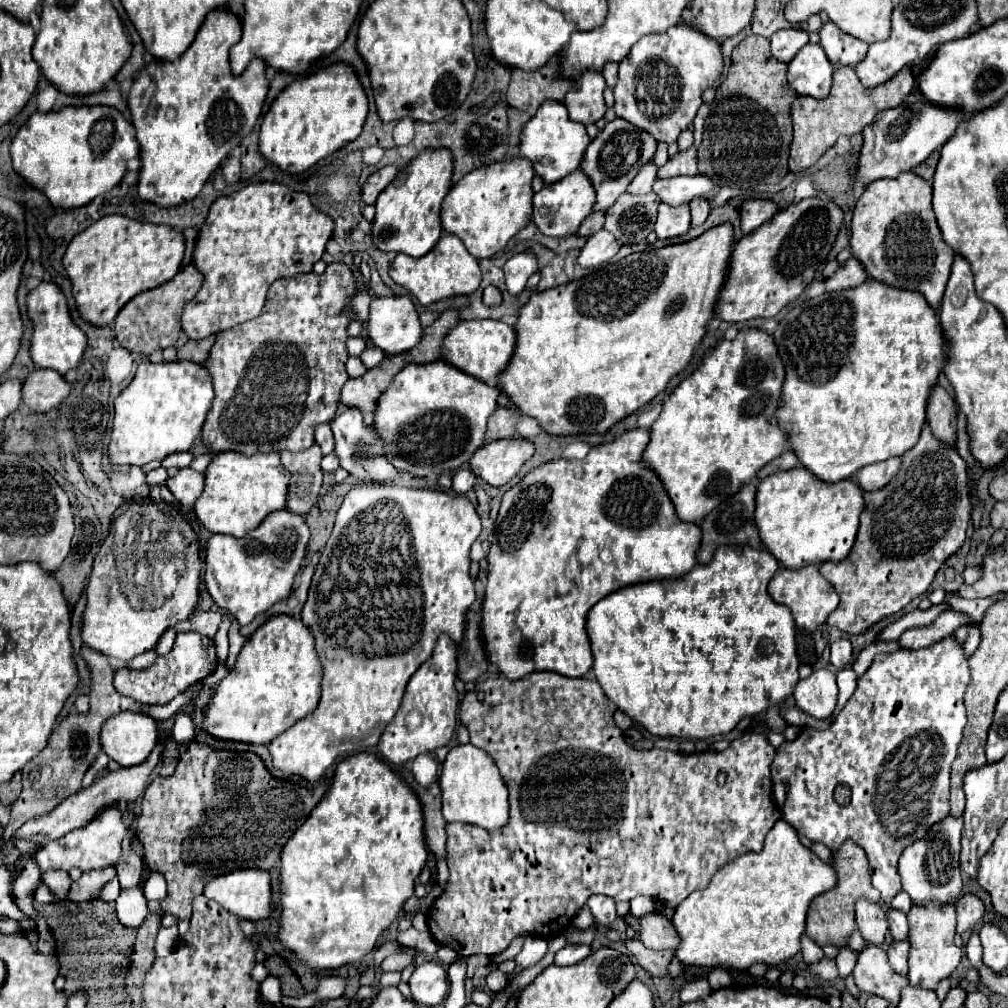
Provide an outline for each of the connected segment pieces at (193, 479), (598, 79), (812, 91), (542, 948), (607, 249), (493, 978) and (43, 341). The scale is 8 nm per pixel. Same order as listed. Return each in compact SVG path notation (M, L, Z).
M181 468L173 478L167 478L167 488L171 490L171 494L179 500L181 508L185 512L193 510L193 502L197 502L197 498L201 496L201 490L205 488L205 476L191 470L191 468Z
M585 70L567 92L563 104L569 110L569 118L581 124L597 122L605 116L605 78L599 70Z
M805 44L789 62L787 80L797 94L825 98L831 90L833 64L819 44Z
M527 936L523 950L515 956L515 964L519 968L527 968L537 964L547 952L547 940L543 936Z
M599 230L597 234L589 236L587 244L581 248L579 264L583 268L599 266L603 262L609 262L619 252L619 248L621 244L617 242L617 238L613 238L613 234L609 234L607 230Z
M493 970L489 976L487 976L487 986L491 992L501 992L505 986L507 986L507 976L501 972L501 970Z
M41 282L27 296L27 310L33 320L33 338L31 338L31 358L39 368L53 368L59 374L67 374L77 368L87 350L87 336L73 322L67 306L67 298L61 288L53 282Z

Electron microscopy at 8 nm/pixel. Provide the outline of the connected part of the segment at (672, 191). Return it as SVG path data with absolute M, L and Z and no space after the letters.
M703 174L695 176L677 176L667 180L657 180L653 184L653 192L661 198L661 202L669 206L681 206L689 204L697 196L707 196L715 188L711 178L705 178Z

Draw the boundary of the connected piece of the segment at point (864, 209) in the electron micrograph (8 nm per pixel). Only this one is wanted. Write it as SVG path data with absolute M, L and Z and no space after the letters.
M913 172L871 182L855 204L849 246L871 278L895 288L917 290L935 310L939 308L955 252L941 238L931 208L931 182Z

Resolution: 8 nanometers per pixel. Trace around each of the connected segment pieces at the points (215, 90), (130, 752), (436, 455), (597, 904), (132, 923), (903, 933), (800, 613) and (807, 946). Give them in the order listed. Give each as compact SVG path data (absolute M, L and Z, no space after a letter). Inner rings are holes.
M217 8L207 14L201 30L197 32L193 44L177 62L155 60L147 64L141 74L133 80L129 88L129 110L131 122L137 130L137 142L141 144L141 174L137 192L141 200L153 202L157 206L177 206L191 202L209 176L221 166L229 152L247 138L261 116L265 96L269 92L267 80L267 62L255 58L243 74L233 76L229 66L229 50L241 38L241 20L227 8Z
M119 712L101 728L101 746L121 766L137 766L159 742L157 722L143 712Z
M447 360L407 364L381 394L373 426L385 440L387 460L419 478L455 472L469 464L475 450L485 444L487 420L497 410L501 390L473 378Z
M591 896L587 900L587 906L591 908L593 916L595 916L595 922L603 924L603 926L611 926L611 922L615 920L615 902L607 896Z
M132 887L121 891L115 902L117 902L117 918L123 926L139 928L145 922L149 908L147 908L142 887Z
M887 908L887 922L889 922L889 932L893 936L893 940L905 940L907 938L907 918L903 912L895 910L895 908Z
M813 564L799 568L799 570L791 570L791 568L781 566L769 582L769 594L773 596L775 602L779 602L791 610L793 620L799 628L811 630L811 632L817 630L819 626L823 626L827 622L827 616L839 604L839 596L835 592L835 588L821 576L819 566L813 566Z
M803 934L803 938L801 938L801 954L803 954L805 964L815 964L825 956L823 950L807 934Z

